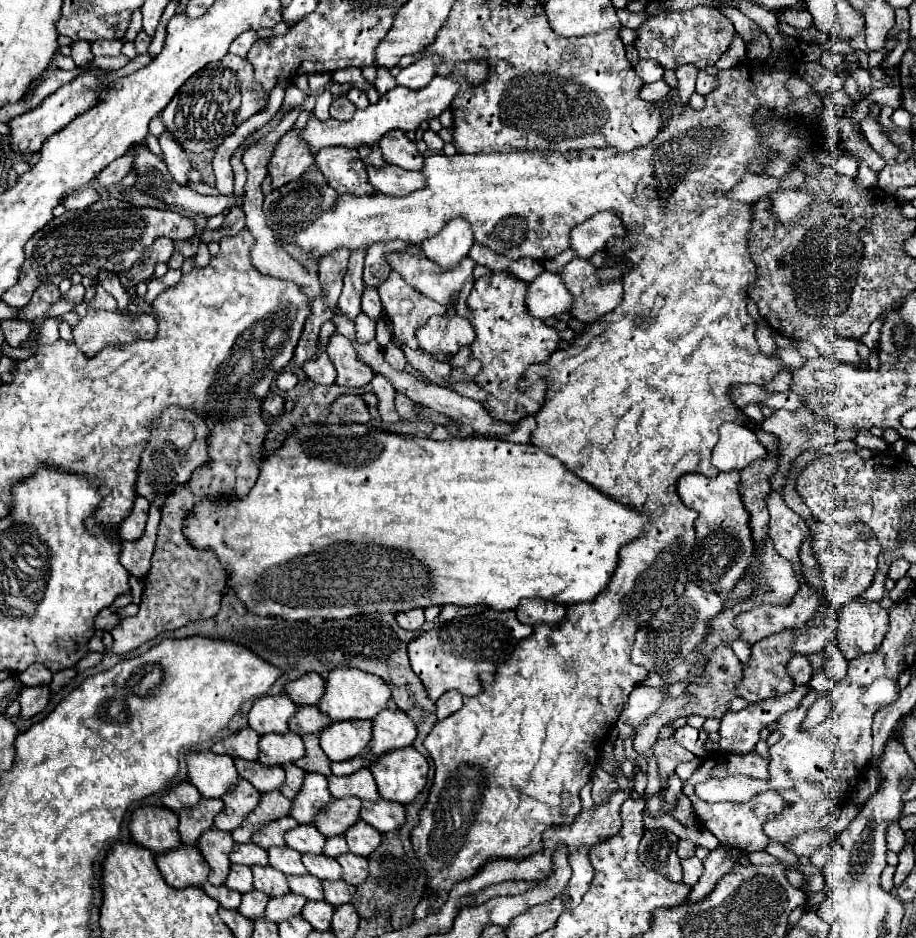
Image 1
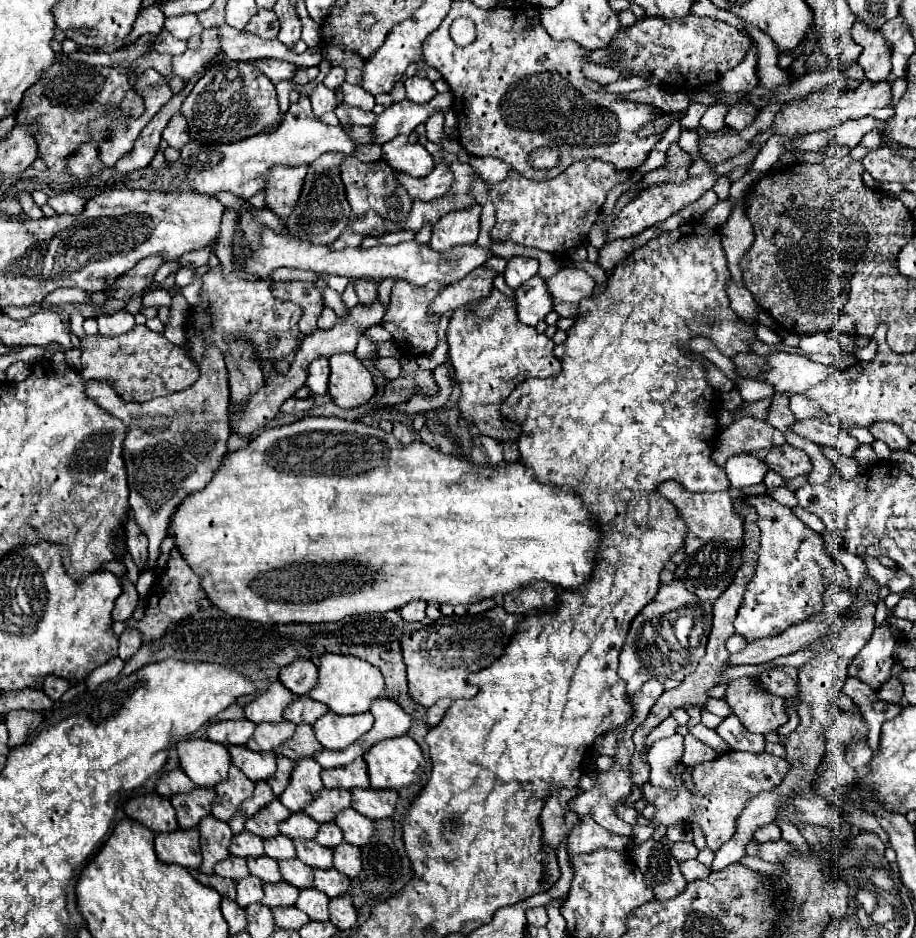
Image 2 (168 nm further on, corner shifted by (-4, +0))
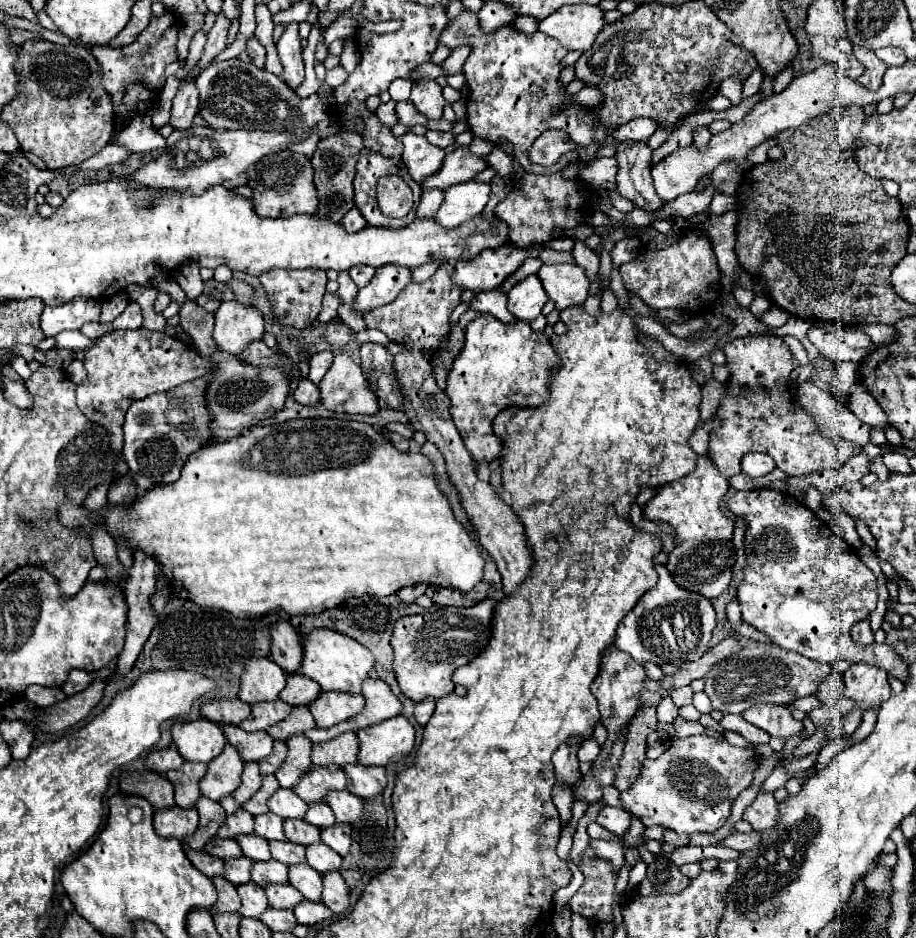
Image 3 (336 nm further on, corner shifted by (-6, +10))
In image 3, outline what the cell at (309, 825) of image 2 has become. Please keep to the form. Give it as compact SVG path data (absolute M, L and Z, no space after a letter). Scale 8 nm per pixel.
M278 788L268 798L268 808L270 808L270 812L274 812L286 820L286 818L304 818L308 804L298 794L294 794L294 790Z

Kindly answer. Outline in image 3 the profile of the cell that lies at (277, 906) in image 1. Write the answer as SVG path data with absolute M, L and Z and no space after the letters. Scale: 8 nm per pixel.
M276 860L254 862L252 880L262 888L266 888L268 884L286 884L288 882L288 866L276 862Z

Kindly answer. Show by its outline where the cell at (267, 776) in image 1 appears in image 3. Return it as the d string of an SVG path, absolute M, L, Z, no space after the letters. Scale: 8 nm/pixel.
M222 726L224 734L228 738L228 742L240 752L240 758L246 762L258 762L262 758L266 758L272 752L272 738L268 736L268 732L244 732L238 726Z

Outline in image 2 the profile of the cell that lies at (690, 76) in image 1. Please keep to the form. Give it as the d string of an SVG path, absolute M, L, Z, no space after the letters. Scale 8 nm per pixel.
M690 100L690 106L688 106L688 110L686 110L686 116L684 116L684 120L680 122L682 124L682 128L698 128L700 126L700 118L702 118L702 114L708 110L708 106L706 104L698 104L696 100Z

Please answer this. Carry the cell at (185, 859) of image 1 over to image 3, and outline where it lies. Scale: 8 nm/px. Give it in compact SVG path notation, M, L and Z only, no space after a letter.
M172 806L166 810L154 812L154 830L160 836L176 836L178 840L184 840L184 836L192 834L198 826L198 812L196 808L180 808Z

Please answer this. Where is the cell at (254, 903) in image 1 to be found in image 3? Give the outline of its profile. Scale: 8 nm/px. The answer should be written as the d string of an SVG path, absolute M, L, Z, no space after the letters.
M246 856L240 858L224 858L224 878L230 880L234 886L246 884L250 880L250 868L252 868L252 860L248 860Z

